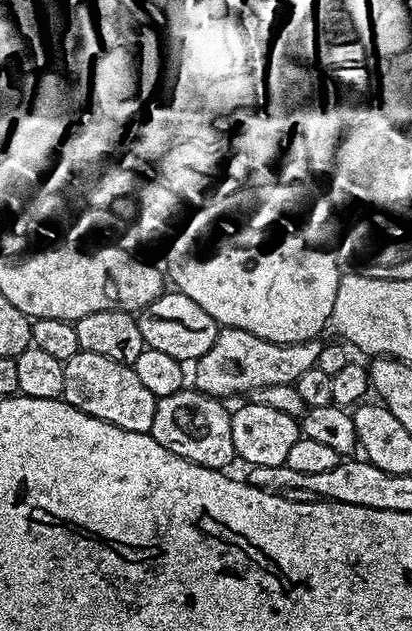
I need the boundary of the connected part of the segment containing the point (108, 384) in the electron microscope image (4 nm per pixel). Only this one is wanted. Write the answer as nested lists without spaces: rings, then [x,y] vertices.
[[[78,351],[64,362],[61,399],[92,418],[100,418],[129,432],[149,432],[158,405],[152,390],[140,383],[131,365],[112,362],[112,358],[104,358],[104,354],[84,351]]]

